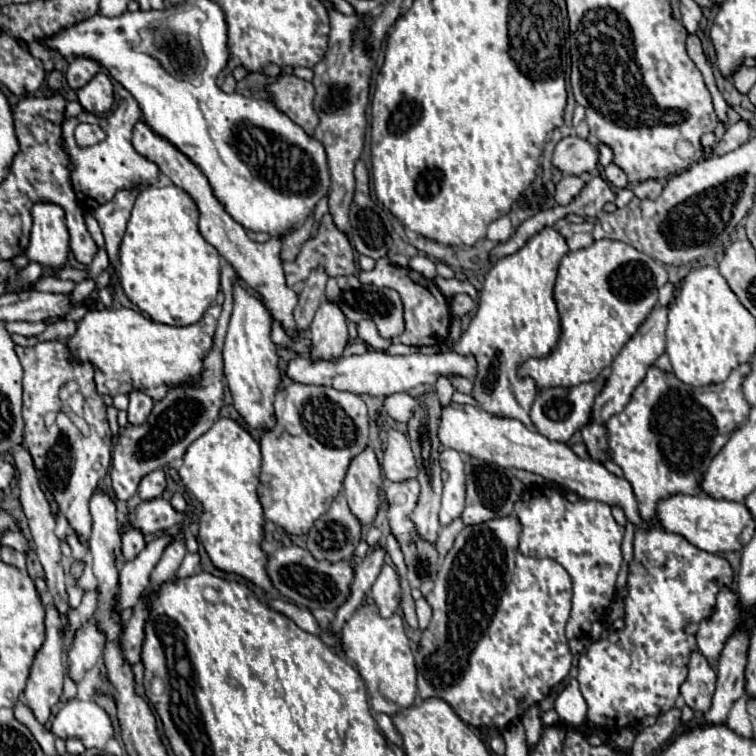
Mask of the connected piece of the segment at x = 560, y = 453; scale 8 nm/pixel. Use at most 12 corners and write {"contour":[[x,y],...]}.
{"contour":[[442,405],[448,449],[516,467],[644,525],[626,479],[518,419]]}

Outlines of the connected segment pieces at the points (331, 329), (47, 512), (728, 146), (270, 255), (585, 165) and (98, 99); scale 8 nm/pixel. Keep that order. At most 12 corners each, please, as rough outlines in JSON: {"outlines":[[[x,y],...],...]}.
{"outlines":[[[324,299],[312,319],[314,359],[348,343],[346,315]],[[26,445],[14,447],[20,503],[52,605],[70,611],[54,513]],[[746,121],[730,125],[724,137],[712,147],[722,157],[740,147],[750,133]],[[146,123],[134,149],[184,189],[202,237],[294,333],[280,239],[248,239],[202,171]],[[564,137],[552,165],[564,175],[594,171],[598,151],[590,141]],[[96,73],[78,91],[84,111],[103,114],[114,103],[112,79]]]}

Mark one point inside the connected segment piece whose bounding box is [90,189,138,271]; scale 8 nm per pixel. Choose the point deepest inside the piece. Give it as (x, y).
(112, 217)

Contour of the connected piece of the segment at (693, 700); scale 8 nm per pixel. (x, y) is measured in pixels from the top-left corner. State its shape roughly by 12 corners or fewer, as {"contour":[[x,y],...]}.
{"contour":[[692,651],[680,693],[690,709],[708,711],[716,669]]}

